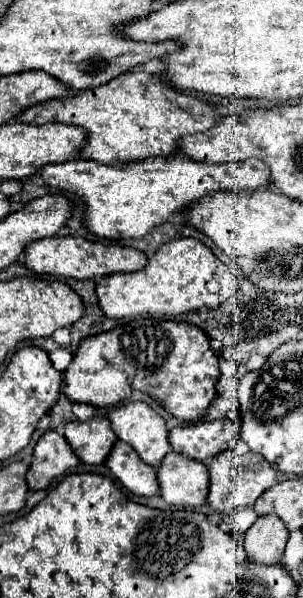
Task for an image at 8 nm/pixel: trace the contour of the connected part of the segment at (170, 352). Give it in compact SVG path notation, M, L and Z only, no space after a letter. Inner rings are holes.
M136 318L114 330L84 338L74 354L74 360L64 372L62 390L72 402L84 402L100 408L112 408L118 402L130 398L134 390L138 390L158 400L162 408L180 422L198 422L206 416L206 410L216 396L218 378L220 378L218 356L210 348L208 336L198 326L186 322L172 322L172 320Z

